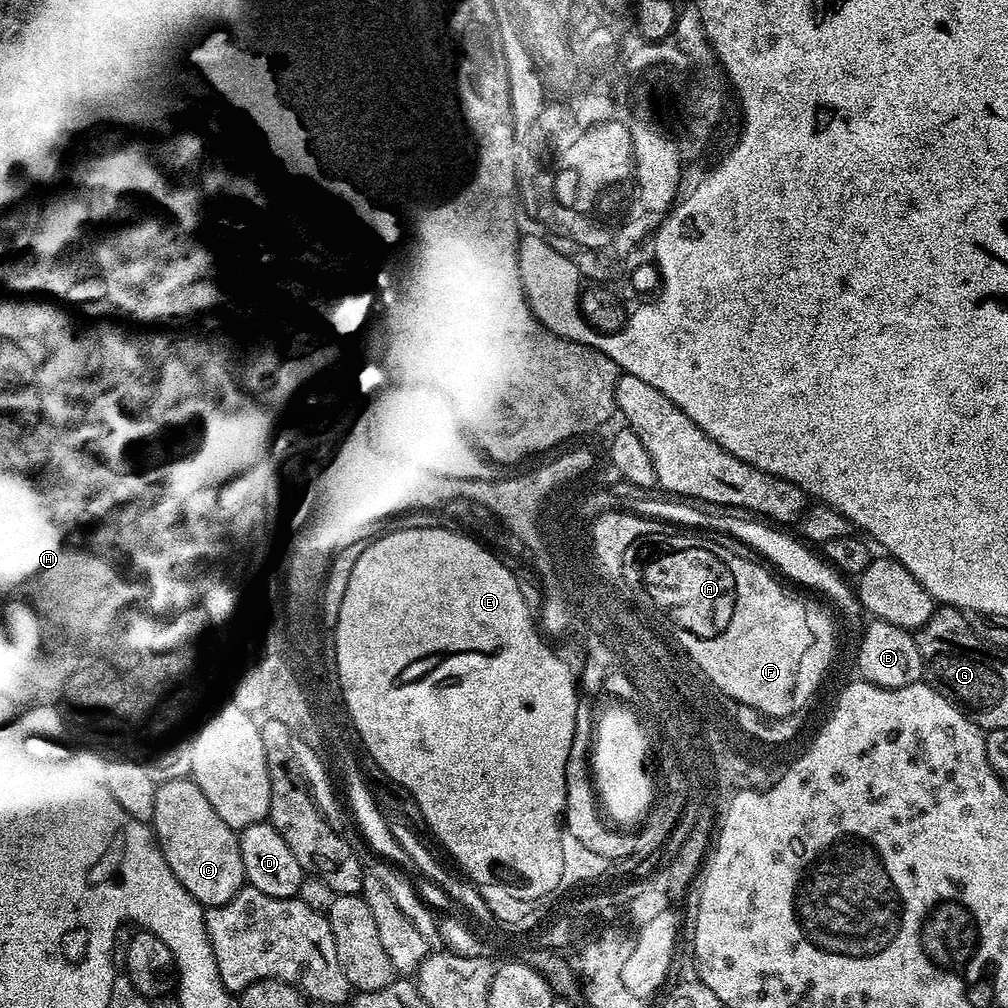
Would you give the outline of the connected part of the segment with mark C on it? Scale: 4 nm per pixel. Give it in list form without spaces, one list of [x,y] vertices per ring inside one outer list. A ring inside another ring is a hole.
[[[191,779],[175,780],[157,787],[154,814],[150,824],[170,870],[176,875],[180,885],[202,906],[220,908],[223,904],[229,904],[238,895],[241,888],[245,887],[239,835],[230,826],[226,826],[226,822],[222,822],[222,818],[218,818],[214,806],[210,806],[210,802],[206,798],[206,794],[202,794],[202,790]]]

